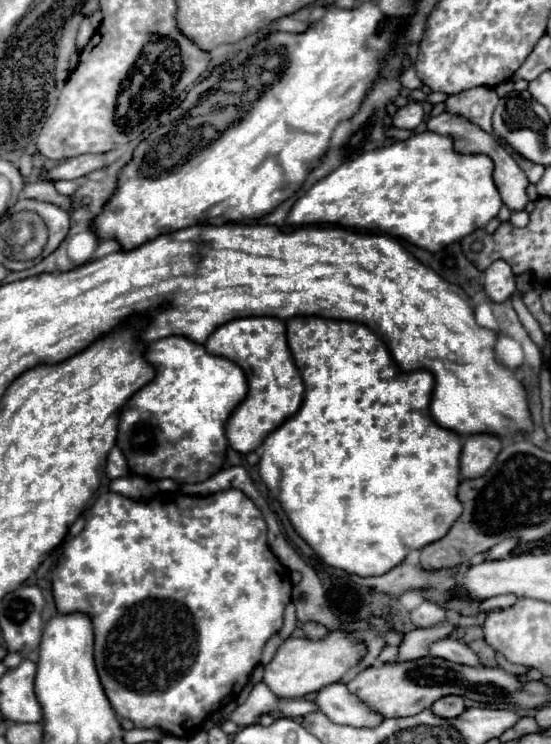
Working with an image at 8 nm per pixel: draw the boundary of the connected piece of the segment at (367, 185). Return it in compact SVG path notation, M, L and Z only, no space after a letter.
M419 132L403 142L377 148L351 162L345 162L293 204L287 224L337 224L361 232L383 232L385 236L399 236L401 240L429 252L439 252L445 246L473 234L475 230L485 228L503 206L499 190L493 182L493 160L487 154L461 154L455 150L453 142L453 136Z

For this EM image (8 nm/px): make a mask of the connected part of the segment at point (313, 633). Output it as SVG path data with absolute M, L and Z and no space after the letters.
M305 622L301 628L303 628L305 638L311 638L311 640L323 638L323 636L327 636L327 632L329 632L323 624L317 624L317 622Z

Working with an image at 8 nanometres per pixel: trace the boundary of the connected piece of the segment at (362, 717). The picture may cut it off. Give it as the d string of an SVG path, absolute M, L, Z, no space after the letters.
M341 682L321 688L315 694L313 704L321 714L337 724L377 726L383 722L383 716L377 712L367 712L367 708L363 708L363 704L359 704L359 700L355 700L355 696L351 696L347 692L347 686Z

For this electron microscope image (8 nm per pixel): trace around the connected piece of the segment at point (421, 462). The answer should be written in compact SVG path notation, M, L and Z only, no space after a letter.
M297 316L287 320L287 342L289 350L295 358L295 366L303 376L305 382L305 400L295 416L287 420L281 428L271 432L263 442L263 456L259 460L259 474L261 480L267 484L269 492L281 502L285 514L289 516L295 532L315 550L315 554L329 566L347 570L349 574L357 576L381 576L401 564L411 550L423 548L439 538L443 538L451 524L463 512L463 504L459 504L457 488L461 482L459 472L459 456L461 456L461 436L453 430L439 426L429 414L431 392L435 386L435 378L429 370L417 372L403 372L393 360L387 346L363 324L345 322L345 320L327 320L319 316Z

